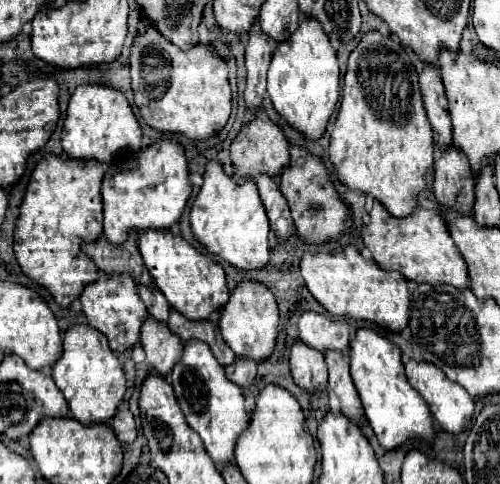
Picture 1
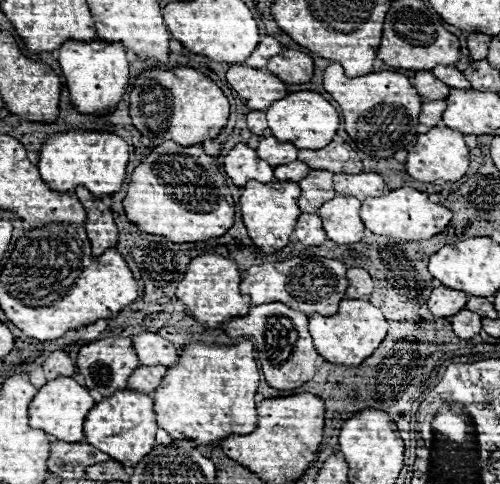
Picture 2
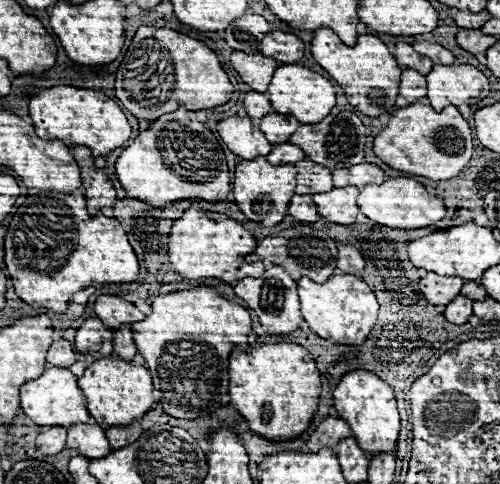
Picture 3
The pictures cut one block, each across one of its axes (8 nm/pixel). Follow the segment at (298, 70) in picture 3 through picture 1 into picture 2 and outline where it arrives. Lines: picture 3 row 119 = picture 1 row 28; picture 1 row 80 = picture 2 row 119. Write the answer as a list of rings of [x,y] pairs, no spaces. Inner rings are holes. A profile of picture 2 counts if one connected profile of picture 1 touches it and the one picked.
[[[310,90],[294,92],[282,100],[276,100],[266,110],[266,116],[268,116],[268,128],[272,130],[272,136],[278,142],[290,142],[290,144],[294,142],[294,146],[298,150],[324,148],[336,136],[338,126],[340,126],[340,118],[338,118],[336,108],[324,96],[320,96],[318,92],[310,92]]]

